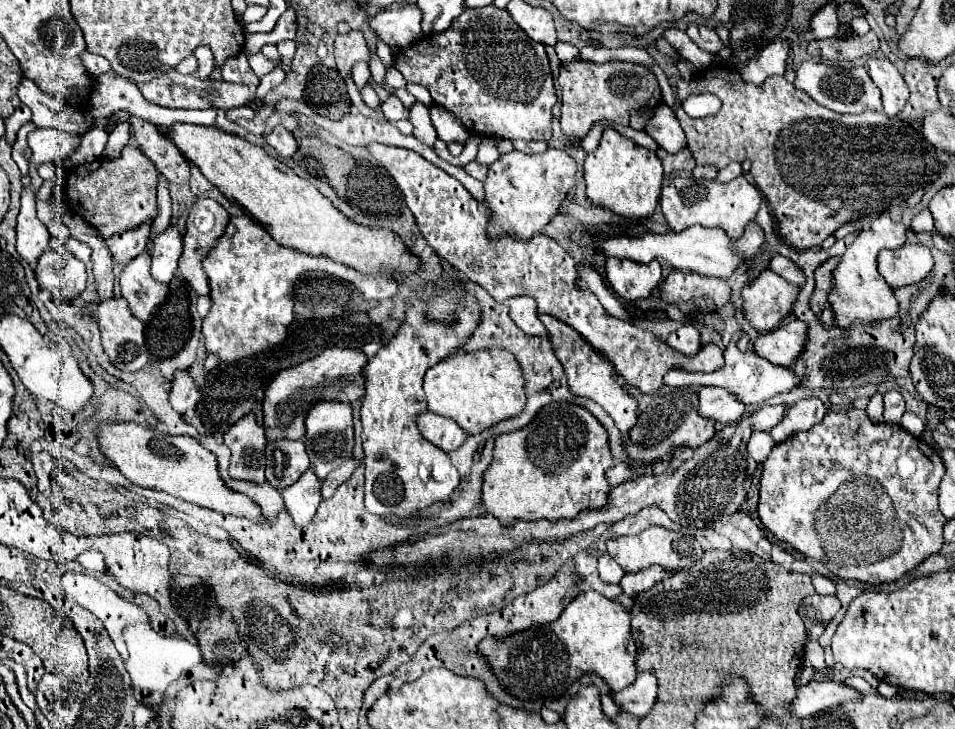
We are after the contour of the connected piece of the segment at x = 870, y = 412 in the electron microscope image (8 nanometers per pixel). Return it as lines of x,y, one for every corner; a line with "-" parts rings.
879,392
871,396
867,406
867,416
871,422
883,422
883,396

